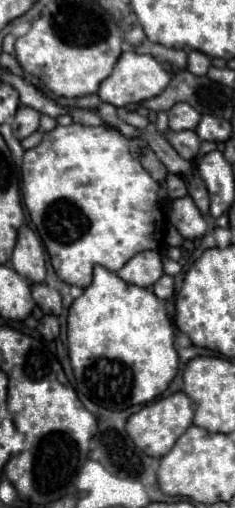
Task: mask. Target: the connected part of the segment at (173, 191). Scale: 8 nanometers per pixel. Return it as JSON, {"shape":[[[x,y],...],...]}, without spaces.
{"shape":[[[169,173],[167,175],[167,191],[169,191],[169,197],[173,197],[173,199],[183,197],[183,195],[187,195],[187,183],[183,181],[183,177]]]}

